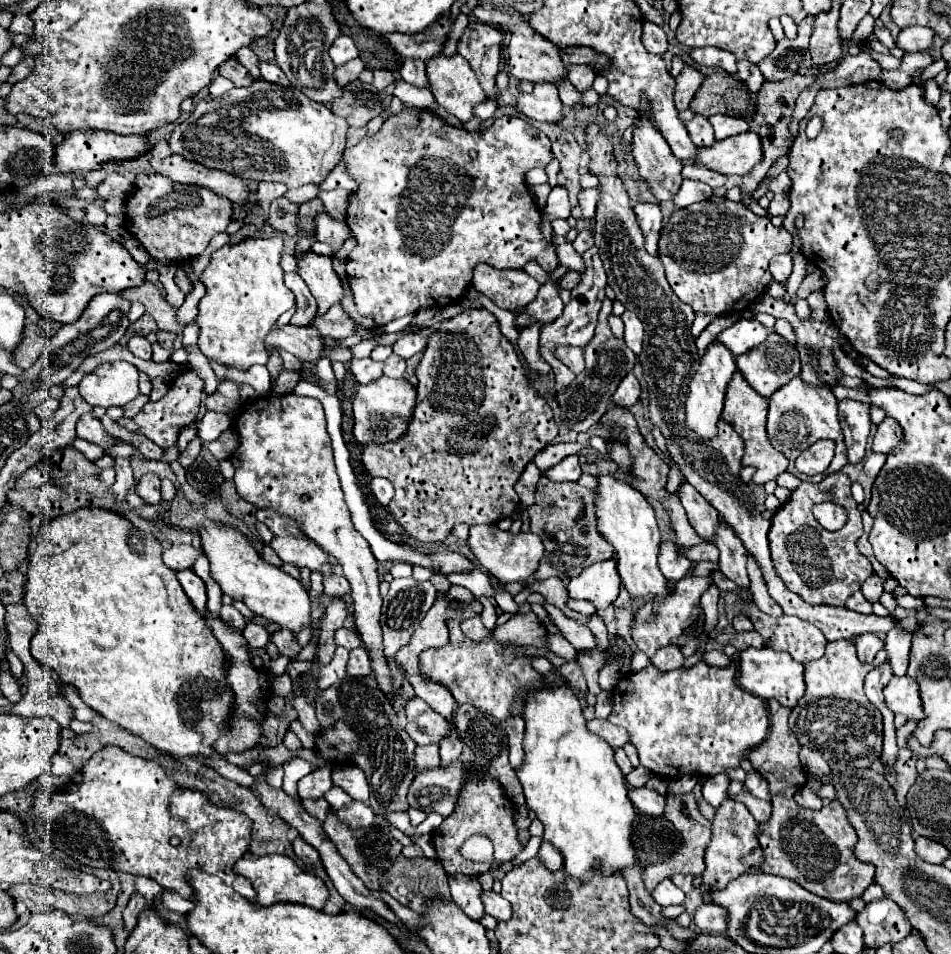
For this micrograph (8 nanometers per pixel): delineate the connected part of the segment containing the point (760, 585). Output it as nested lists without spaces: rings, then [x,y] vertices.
[[[748,554],[748,574],[750,574],[750,582],[752,582],[752,586],[750,586],[752,596],[754,596],[754,602],[760,606],[760,610],[770,614],[770,616],[780,616],[782,608],[768,594],[768,586],[766,586],[766,580],[762,576],[762,568],[760,568],[760,564],[756,562],[756,558],[752,554]]]

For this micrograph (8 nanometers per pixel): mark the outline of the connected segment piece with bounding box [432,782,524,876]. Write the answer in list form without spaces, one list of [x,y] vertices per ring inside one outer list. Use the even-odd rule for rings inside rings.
[[[474,782],[472,786],[468,786],[468,790],[464,790],[464,794],[460,796],[460,802],[456,804],[456,810],[446,816],[444,822],[432,832],[438,860],[442,862],[448,874],[462,872],[468,876],[478,876],[490,868],[490,862],[472,862],[460,854],[460,848],[466,838],[476,834],[482,834],[492,840],[496,860],[512,860],[524,850],[524,844],[520,844],[520,840],[516,838],[516,826],[512,826],[512,802],[506,798],[500,782]]]

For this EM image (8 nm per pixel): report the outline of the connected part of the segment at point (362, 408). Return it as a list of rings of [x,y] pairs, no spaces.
[[[382,376],[368,386],[360,386],[354,396],[354,436],[360,444],[368,442],[392,442],[398,440],[404,430],[406,422],[412,416],[412,406],[416,404],[416,390],[404,378],[388,378]]]

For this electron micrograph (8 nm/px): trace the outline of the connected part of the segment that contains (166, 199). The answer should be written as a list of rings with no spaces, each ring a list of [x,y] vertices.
[[[138,174],[136,194],[128,198],[126,228],[144,244],[152,258],[188,262],[206,250],[214,234],[228,228],[230,214],[232,202],[208,188],[180,184],[160,174]]]

